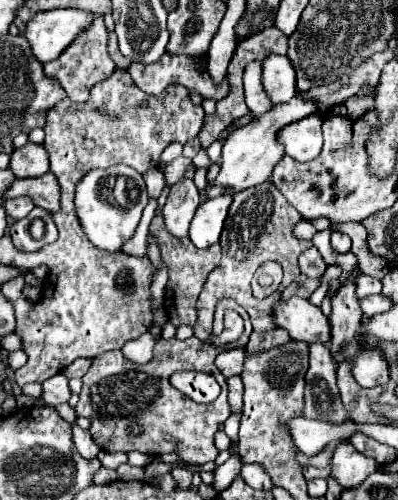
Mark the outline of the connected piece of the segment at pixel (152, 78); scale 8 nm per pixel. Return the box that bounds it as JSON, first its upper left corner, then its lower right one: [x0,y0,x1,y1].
[128,53,228,101]

